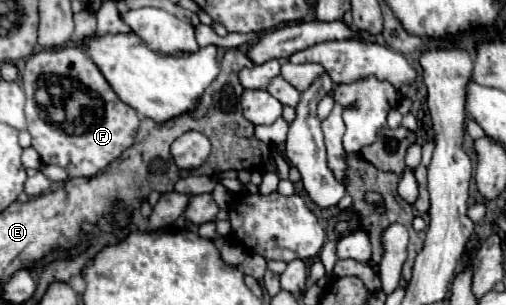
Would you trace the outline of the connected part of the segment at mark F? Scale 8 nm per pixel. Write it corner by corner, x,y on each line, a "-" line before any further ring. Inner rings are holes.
81,47
45,49
31,55
23,71
23,89
27,95
25,115
33,147
43,163
59,165
69,177
91,177
133,145
141,117
117,97
99,67
-
37,89
49,93
51,107
57,111
61,109
61,115
53,115
47,107
39,107
35,99

